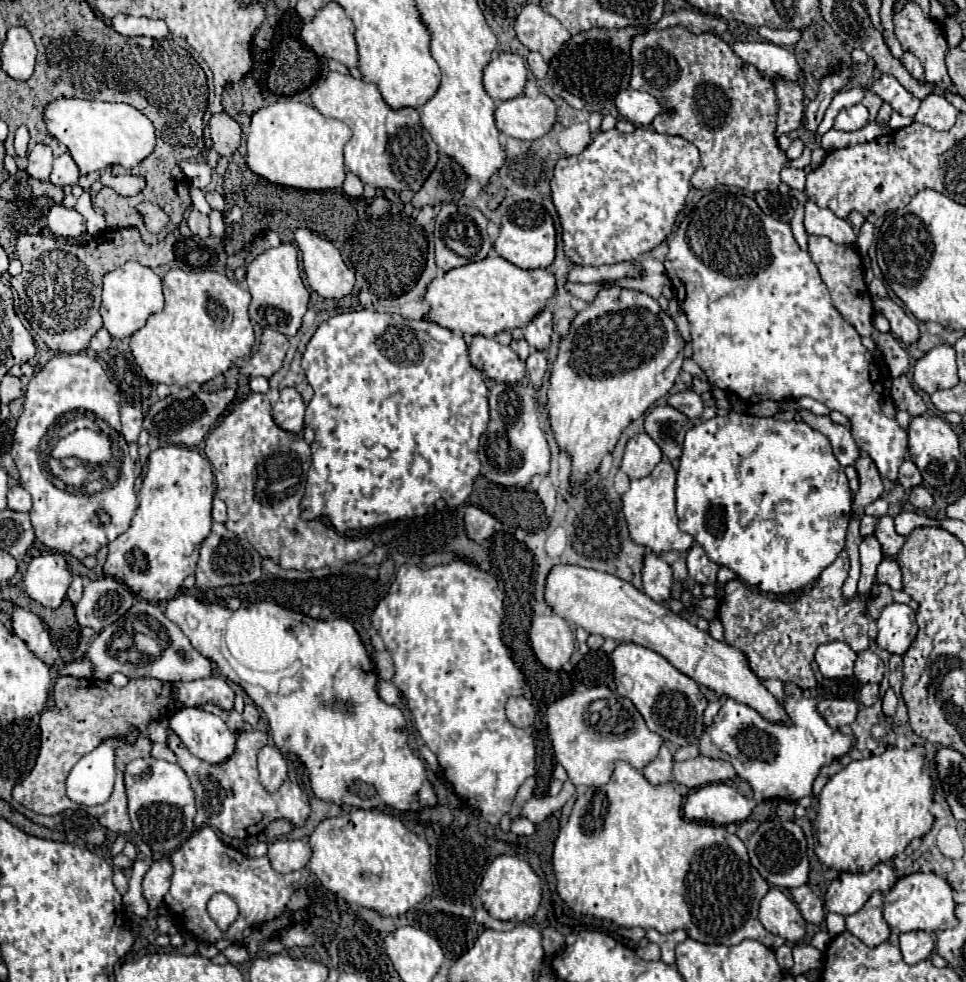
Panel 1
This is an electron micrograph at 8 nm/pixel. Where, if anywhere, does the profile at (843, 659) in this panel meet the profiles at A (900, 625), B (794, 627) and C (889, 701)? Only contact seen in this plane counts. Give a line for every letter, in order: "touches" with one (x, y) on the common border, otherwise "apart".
A: apart
B: touches (834, 641)
C: apart

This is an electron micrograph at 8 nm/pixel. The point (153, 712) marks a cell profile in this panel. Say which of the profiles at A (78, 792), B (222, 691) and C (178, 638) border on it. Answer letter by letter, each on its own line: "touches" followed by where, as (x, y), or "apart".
A: touches (113, 773)
B: touches (174, 697)
C: touches (152, 677)

